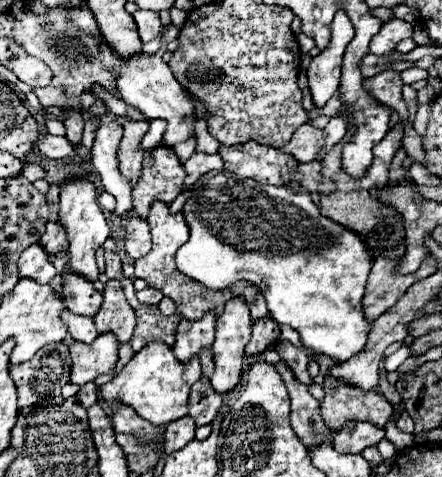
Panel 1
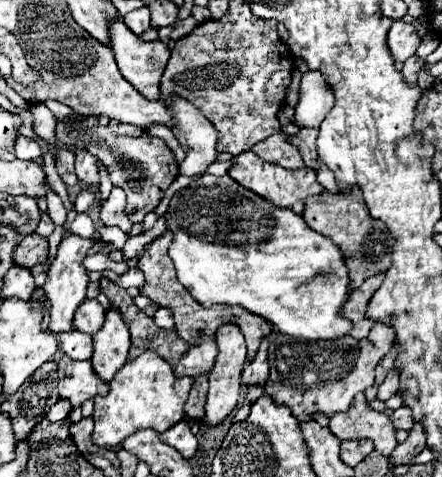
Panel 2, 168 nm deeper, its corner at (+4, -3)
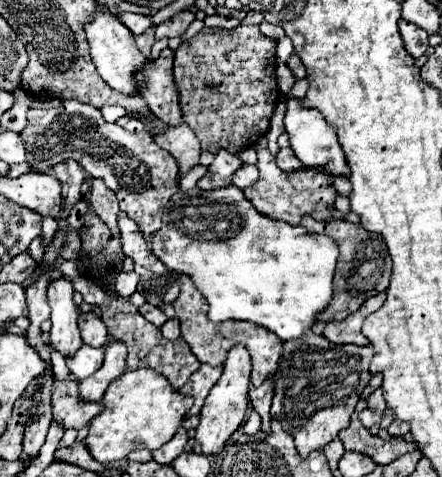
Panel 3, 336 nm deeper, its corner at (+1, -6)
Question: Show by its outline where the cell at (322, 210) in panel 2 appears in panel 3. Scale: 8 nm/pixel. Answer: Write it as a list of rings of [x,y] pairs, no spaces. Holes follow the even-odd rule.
[[[310,216],[302,218],[302,226],[308,232],[322,232],[322,234],[332,236],[340,246],[340,258],[338,258],[336,276],[334,276],[334,300],[322,314],[318,314],[320,322],[344,320],[348,314],[358,310],[366,302],[366,298],[388,288],[392,260],[390,260],[390,254],[388,254],[382,234],[372,234],[372,232],[364,230],[360,224],[352,224],[348,220],[318,222]]]

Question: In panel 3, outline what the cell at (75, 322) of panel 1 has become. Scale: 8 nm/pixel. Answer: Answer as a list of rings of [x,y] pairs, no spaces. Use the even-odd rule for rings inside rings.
[[[82,344],[76,350],[76,354],[72,354],[72,358],[66,358],[66,364],[70,368],[70,374],[84,380],[102,366],[102,360],[104,360],[104,348],[92,348]]]

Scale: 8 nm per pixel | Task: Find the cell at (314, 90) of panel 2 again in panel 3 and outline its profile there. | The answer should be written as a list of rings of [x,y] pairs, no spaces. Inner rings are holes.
[[[290,98],[286,102],[286,108],[288,110],[286,110],[286,116],[284,116],[284,124],[286,124],[286,132],[290,136],[290,148],[294,150],[296,158],[308,168],[326,166],[332,174],[346,176],[348,174],[348,164],[346,164],[346,158],[344,158],[344,152],[338,146],[336,132],[326,124],[322,114],[312,112],[310,108],[302,108],[302,98]]]

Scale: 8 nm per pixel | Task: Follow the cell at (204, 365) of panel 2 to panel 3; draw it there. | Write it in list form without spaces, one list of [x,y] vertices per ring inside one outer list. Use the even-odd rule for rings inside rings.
[[[202,364],[192,376],[190,382],[186,382],[186,386],[182,388],[184,394],[190,394],[194,398],[194,406],[190,408],[190,416],[192,414],[200,414],[204,400],[210,392],[210,388],[216,384],[216,380],[222,376],[222,366],[210,366],[210,364]]]

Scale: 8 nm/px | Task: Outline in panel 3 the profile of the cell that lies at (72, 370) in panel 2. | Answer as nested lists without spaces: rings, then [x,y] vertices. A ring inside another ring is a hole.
[[[54,378],[52,386],[52,414],[54,420],[64,422],[66,428],[82,428],[98,412],[102,412],[102,402],[78,402],[80,380],[60,380]]]

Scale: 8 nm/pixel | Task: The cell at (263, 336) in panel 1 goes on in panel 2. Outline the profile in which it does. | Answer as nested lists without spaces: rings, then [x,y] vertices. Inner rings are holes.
[[[265,339],[255,355],[255,359],[245,365],[243,369],[243,383],[245,385],[265,385],[267,377],[269,377],[269,363],[267,363],[267,345],[269,341]]]

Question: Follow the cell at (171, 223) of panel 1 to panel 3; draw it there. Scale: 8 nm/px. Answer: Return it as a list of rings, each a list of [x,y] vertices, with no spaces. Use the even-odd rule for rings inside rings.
[[[180,274],[180,296],[176,298],[176,302],[172,302],[176,318],[180,320],[180,328],[182,328],[182,338],[188,342],[190,350],[194,352],[194,356],[200,362],[212,364],[212,366],[220,366],[226,360],[228,350],[234,344],[244,344],[252,356],[252,371],[250,375],[251,384],[258,386],[262,384],[264,378],[272,376],[278,368],[278,360],[282,356],[282,340],[276,334],[270,334],[270,330],[262,330],[262,326],[250,322],[222,322],[222,324],[214,324],[208,320],[206,316],[206,300],[202,298],[202,294],[194,288],[192,280],[188,276]]]

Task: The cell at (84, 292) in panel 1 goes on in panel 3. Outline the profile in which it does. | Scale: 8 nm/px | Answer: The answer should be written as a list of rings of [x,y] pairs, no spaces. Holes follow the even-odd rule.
[[[82,312],[80,318],[78,318],[78,328],[80,328],[84,344],[104,346],[108,342],[106,324],[94,312]]]

